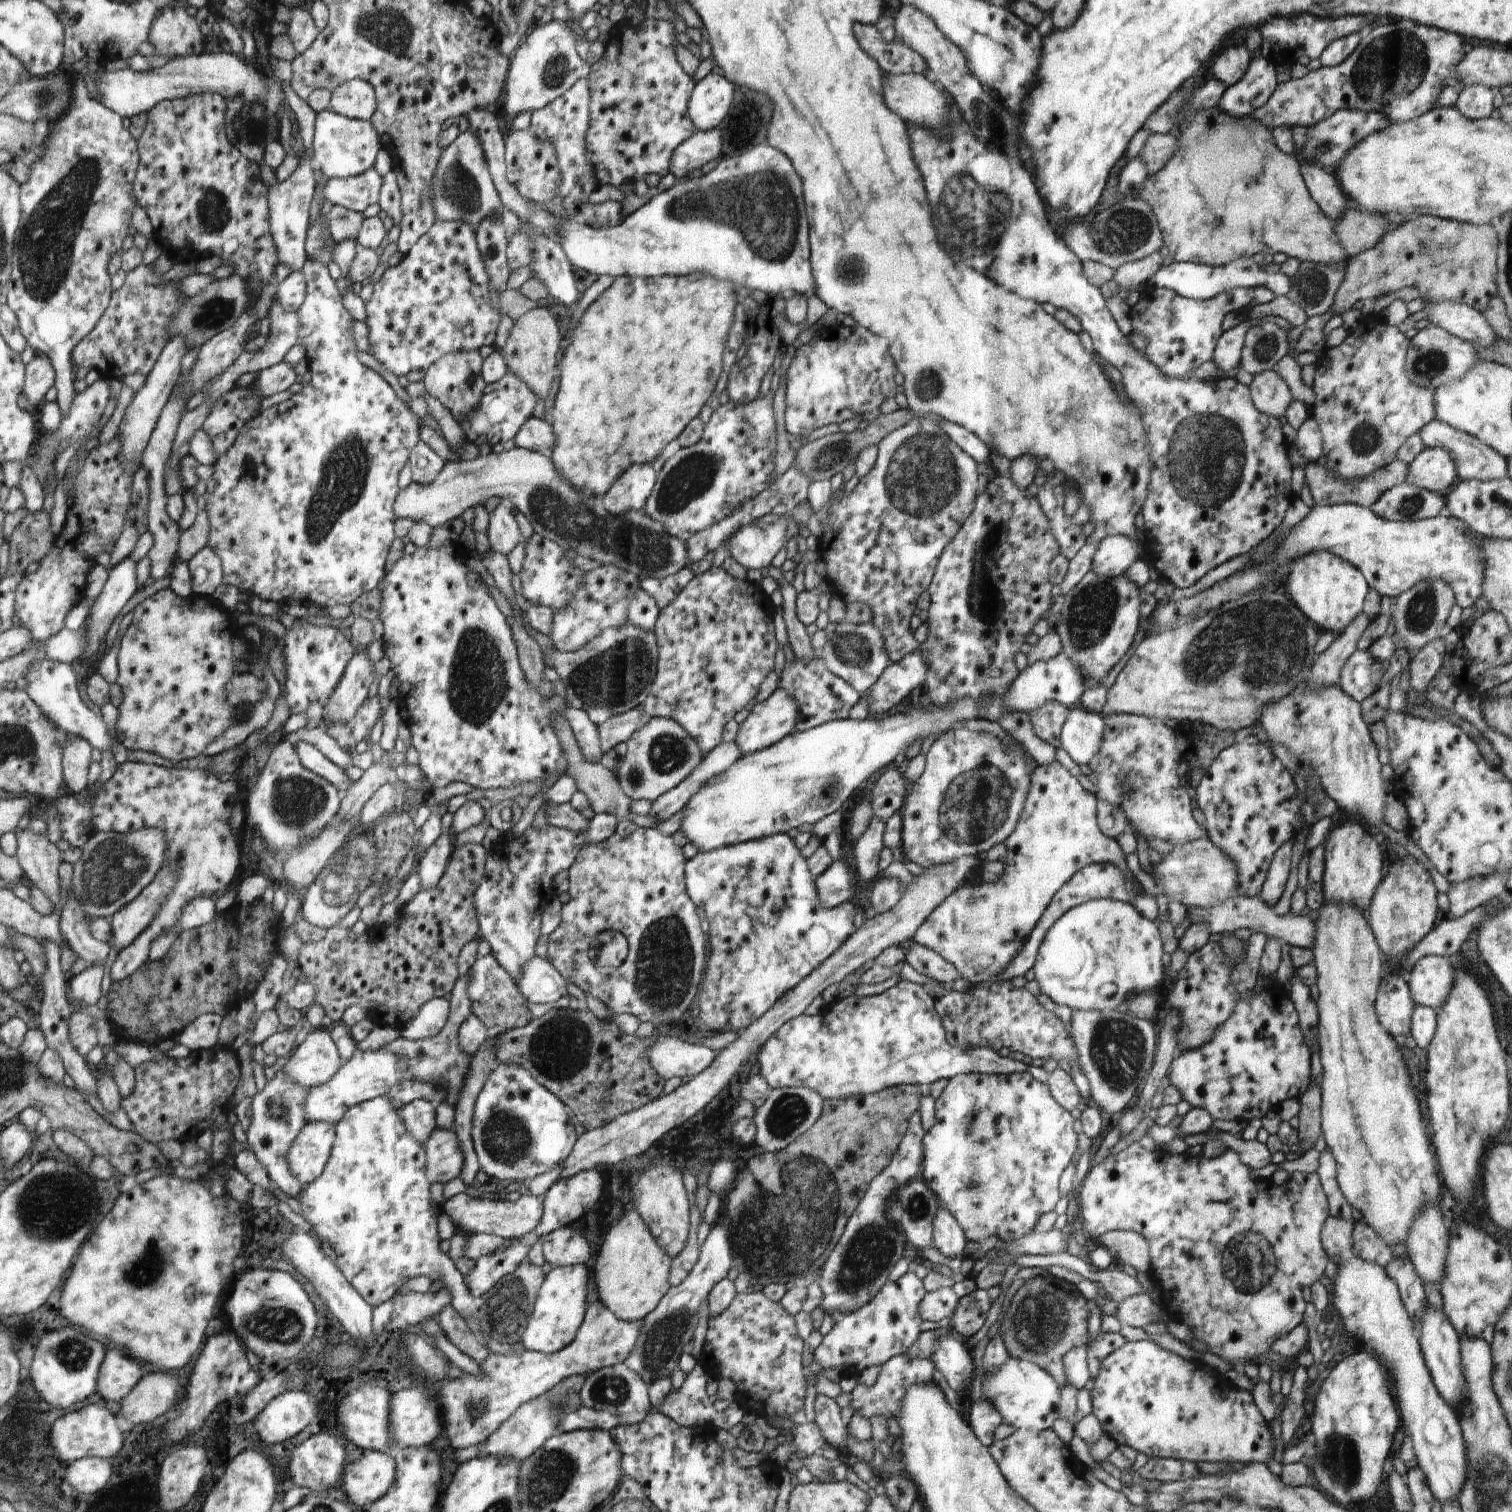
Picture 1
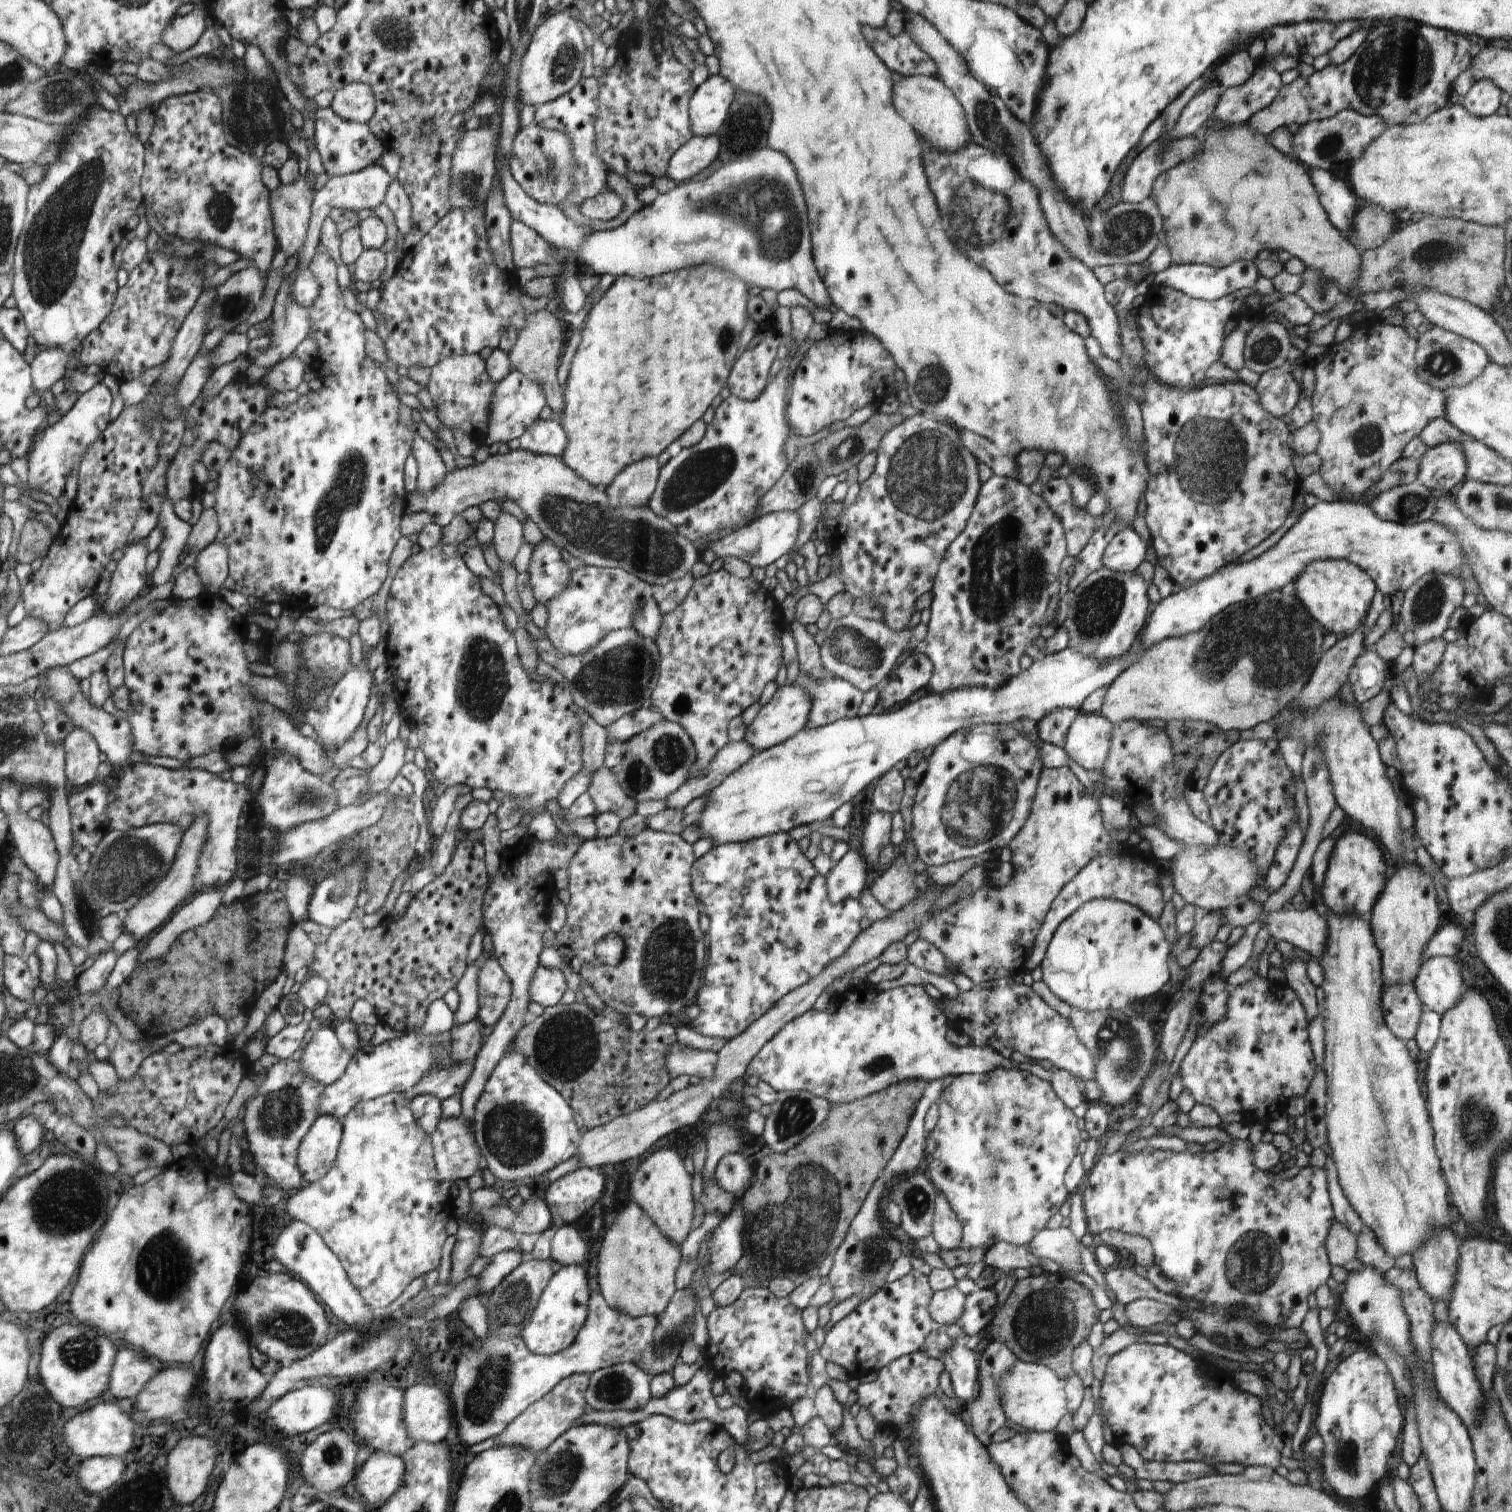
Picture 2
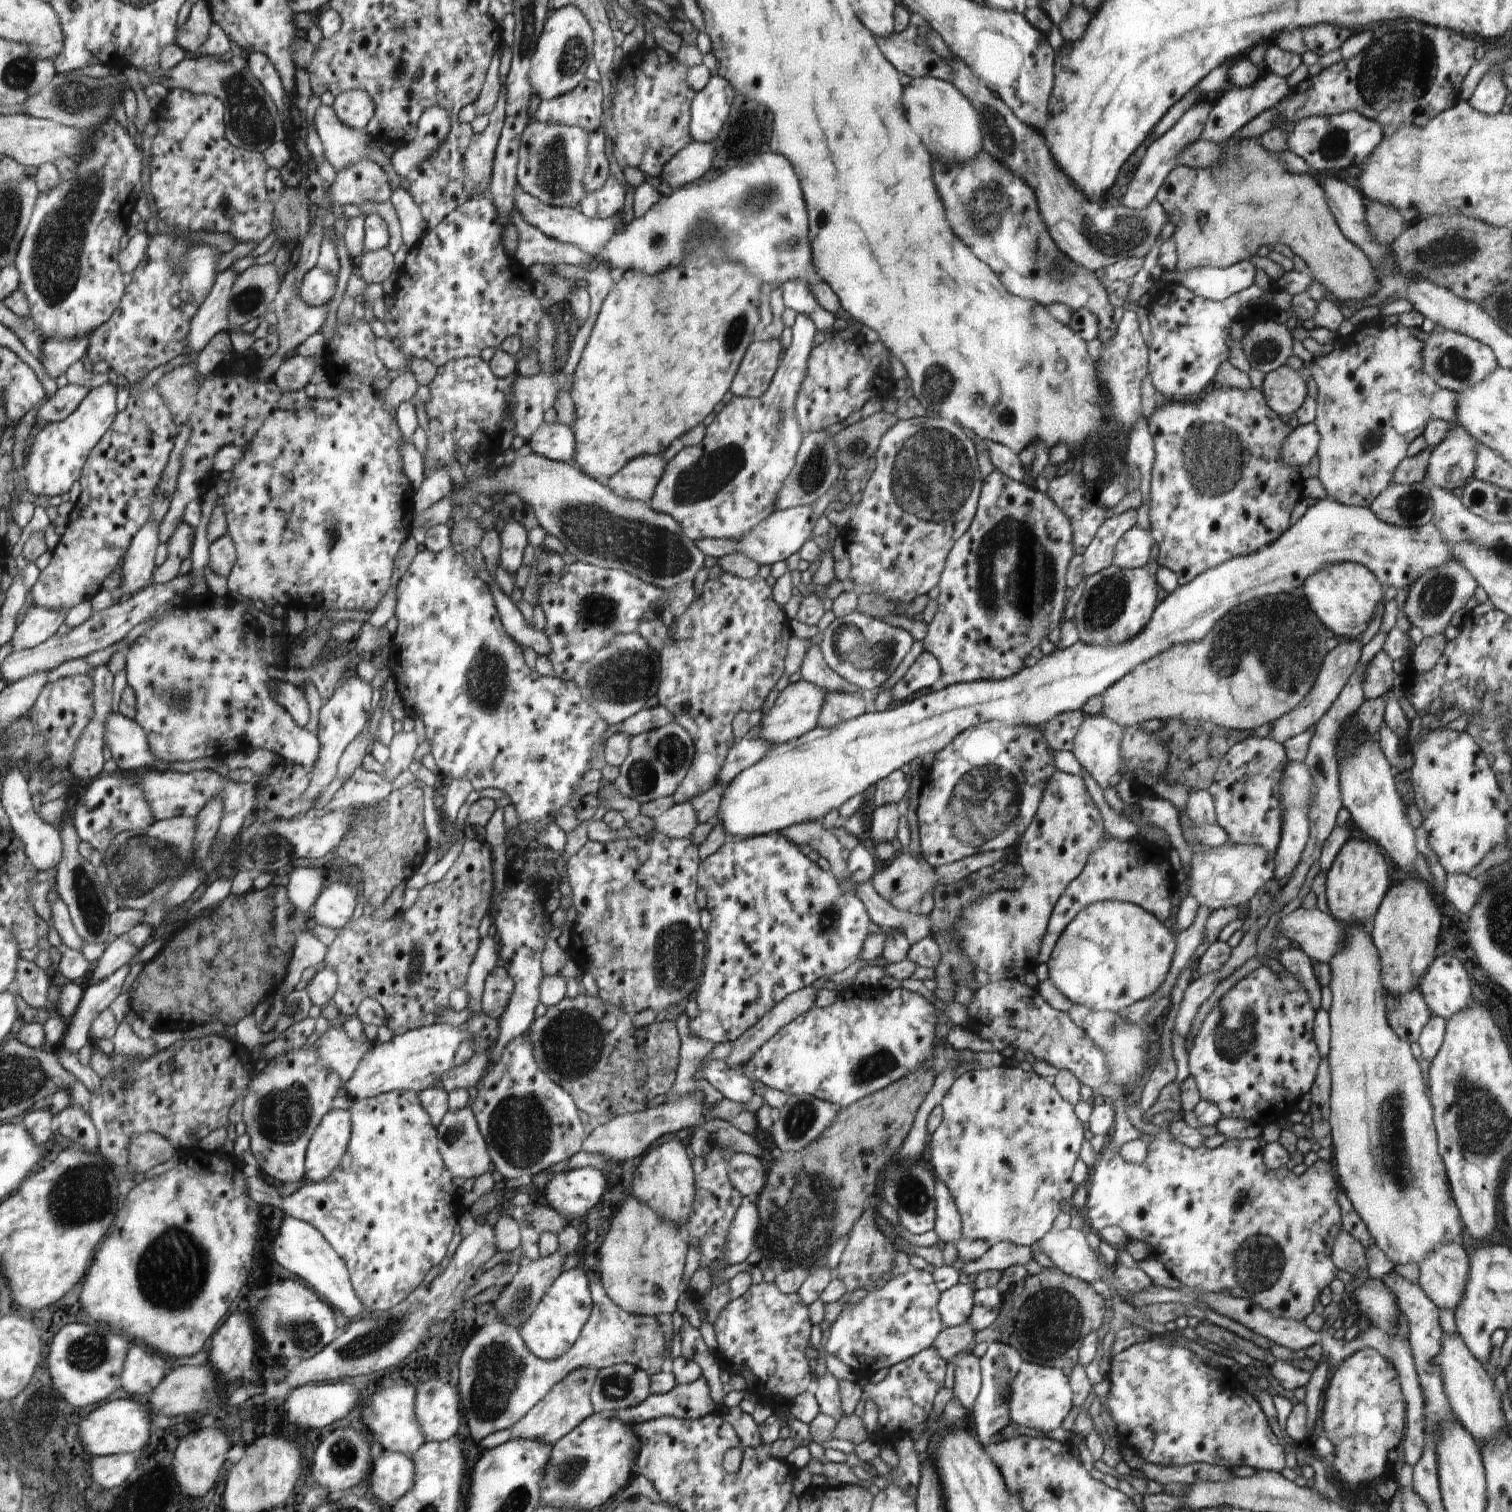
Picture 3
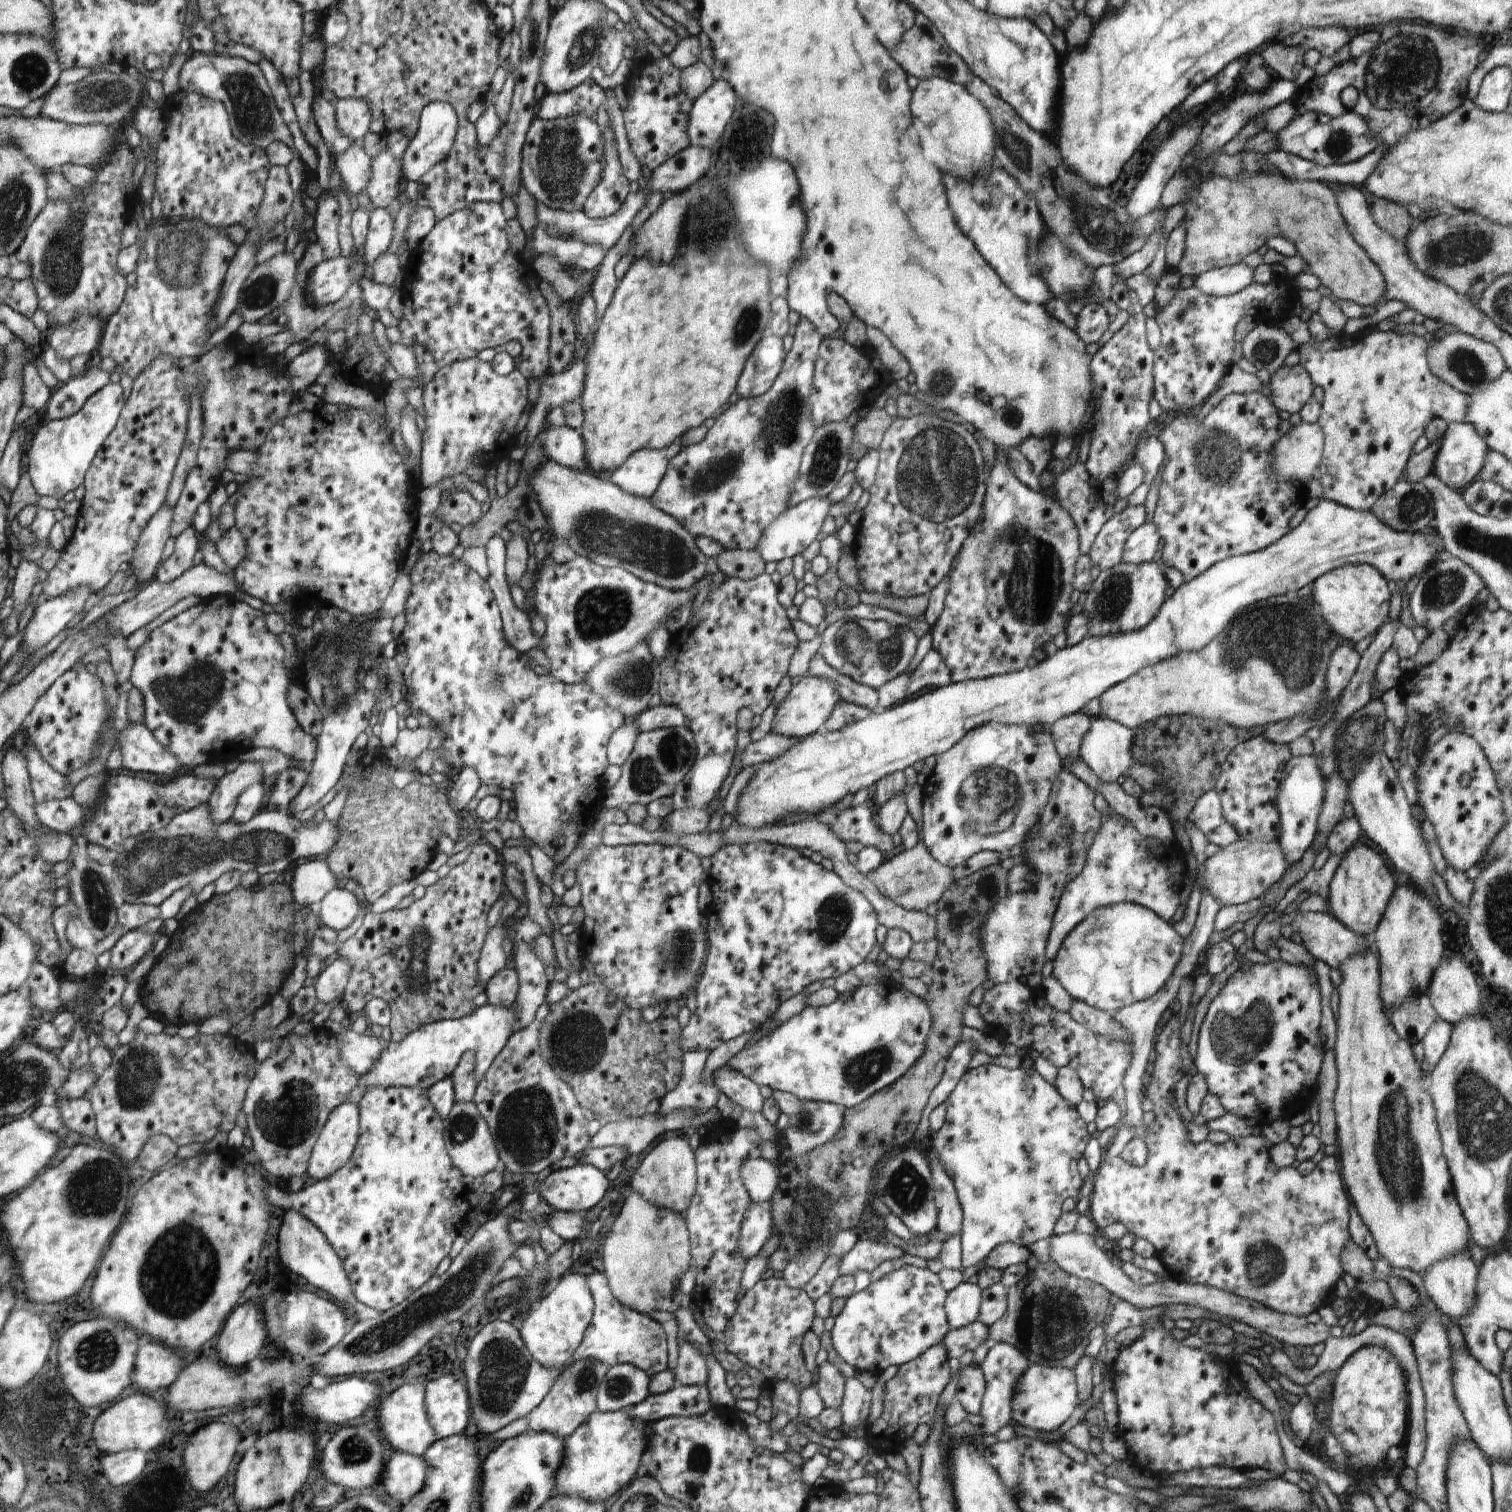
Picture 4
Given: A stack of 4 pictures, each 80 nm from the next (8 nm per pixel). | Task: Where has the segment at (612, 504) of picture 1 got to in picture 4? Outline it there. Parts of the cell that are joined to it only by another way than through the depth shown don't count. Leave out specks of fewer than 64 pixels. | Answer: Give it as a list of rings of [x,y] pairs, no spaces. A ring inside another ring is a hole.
[[[640,449],[634,451],[608,477],[610,482],[618,485],[625,493],[650,500],[666,472],[668,463],[664,451]]]

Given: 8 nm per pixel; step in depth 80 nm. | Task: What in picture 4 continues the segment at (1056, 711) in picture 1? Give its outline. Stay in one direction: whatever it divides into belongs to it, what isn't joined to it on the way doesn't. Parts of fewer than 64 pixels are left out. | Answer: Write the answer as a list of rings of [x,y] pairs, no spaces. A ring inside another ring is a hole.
[[[1082,711],[1060,717],[1048,730],[1054,739],[1059,757],[1063,760],[1063,769],[1069,771],[1069,766],[1079,758],[1080,745],[1088,732],[1091,718]]]

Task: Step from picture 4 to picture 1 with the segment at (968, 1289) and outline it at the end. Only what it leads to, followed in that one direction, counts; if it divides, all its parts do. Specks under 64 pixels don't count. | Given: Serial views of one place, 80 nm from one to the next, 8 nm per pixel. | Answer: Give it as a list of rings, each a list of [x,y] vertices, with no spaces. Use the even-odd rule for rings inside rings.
[[[942,1287],[924,1295],[918,1304],[918,1312],[922,1321],[938,1322],[943,1318],[951,1318],[959,1302],[952,1287]]]

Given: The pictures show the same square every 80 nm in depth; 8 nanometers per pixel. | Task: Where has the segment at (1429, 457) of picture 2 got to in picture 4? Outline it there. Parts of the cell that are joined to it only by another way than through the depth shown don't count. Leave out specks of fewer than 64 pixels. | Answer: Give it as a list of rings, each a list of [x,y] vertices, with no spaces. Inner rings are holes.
[[[1466,421],[1447,423],[1440,450],[1433,464],[1433,472],[1446,486],[1462,492],[1466,486],[1478,478],[1488,451],[1487,444],[1480,438],[1472,424]]]

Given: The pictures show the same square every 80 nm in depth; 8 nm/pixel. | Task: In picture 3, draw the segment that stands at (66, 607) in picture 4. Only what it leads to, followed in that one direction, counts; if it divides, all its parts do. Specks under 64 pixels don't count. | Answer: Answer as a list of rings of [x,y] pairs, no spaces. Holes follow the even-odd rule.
[[[32,606],[11,638],[13,650],[23,651],[42,644],[57,633],[65,618],[66,613]]]

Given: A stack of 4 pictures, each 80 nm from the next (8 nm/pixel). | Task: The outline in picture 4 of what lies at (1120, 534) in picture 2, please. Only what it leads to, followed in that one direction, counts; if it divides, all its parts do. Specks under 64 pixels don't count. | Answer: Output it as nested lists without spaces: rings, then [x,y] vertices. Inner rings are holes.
[[[1154,523],[1140,525],[1127,538],[1120,563],[1142,564],[1158,560],[1162,540]]]

